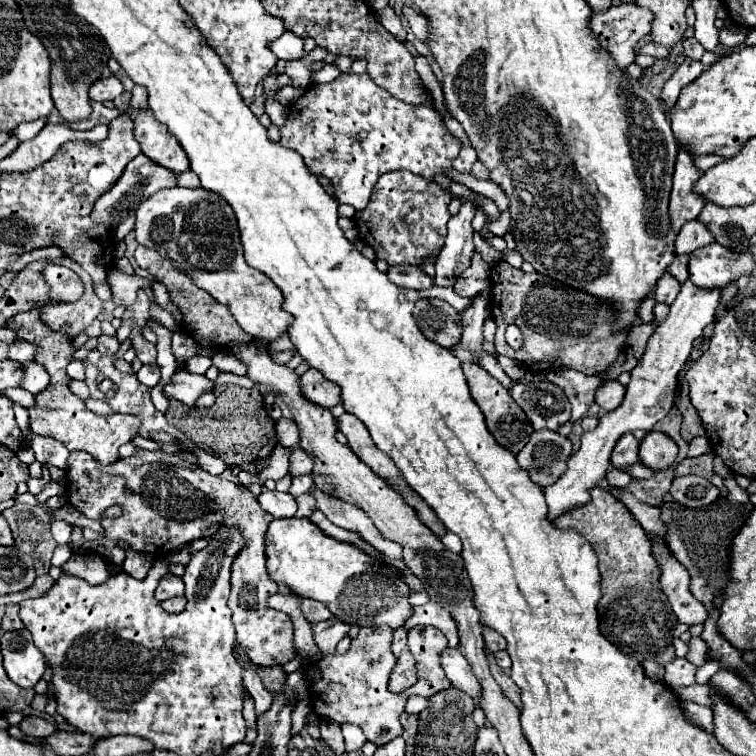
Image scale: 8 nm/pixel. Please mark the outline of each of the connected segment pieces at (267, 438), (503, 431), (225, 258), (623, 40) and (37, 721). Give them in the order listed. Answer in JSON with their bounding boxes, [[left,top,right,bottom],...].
[[165,385,277,467],[463,363,533,453],[135,187,291,341],[591,3,653,67],[19,717,55,739]]

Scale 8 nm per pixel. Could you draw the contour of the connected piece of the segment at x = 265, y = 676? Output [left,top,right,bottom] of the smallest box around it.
[255,667,287,693]

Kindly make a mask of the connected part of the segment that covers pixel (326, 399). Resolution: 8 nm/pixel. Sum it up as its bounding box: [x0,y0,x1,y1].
[301,371,341,409]

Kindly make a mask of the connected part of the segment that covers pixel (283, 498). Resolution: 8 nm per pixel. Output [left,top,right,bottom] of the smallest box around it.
[257,491,297,519]

